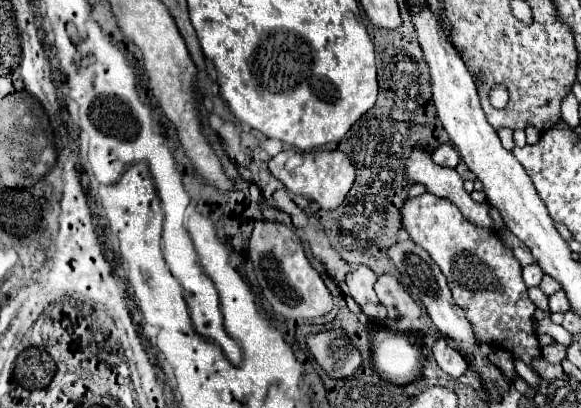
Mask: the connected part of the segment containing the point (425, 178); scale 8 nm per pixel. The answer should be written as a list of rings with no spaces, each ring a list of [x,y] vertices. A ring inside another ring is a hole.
[[[422,149],[414,151],[412,159],[406,163],[406,175],[414,183],[426,185],[426,189],[442,199],[452,201],[468,221],[472,221],[478,227],[494,229],[494,219],[490,217],[490,205],[476,203],[464,189],[460,175],[452,167],[440,167],[434,165],[428,153]]]

